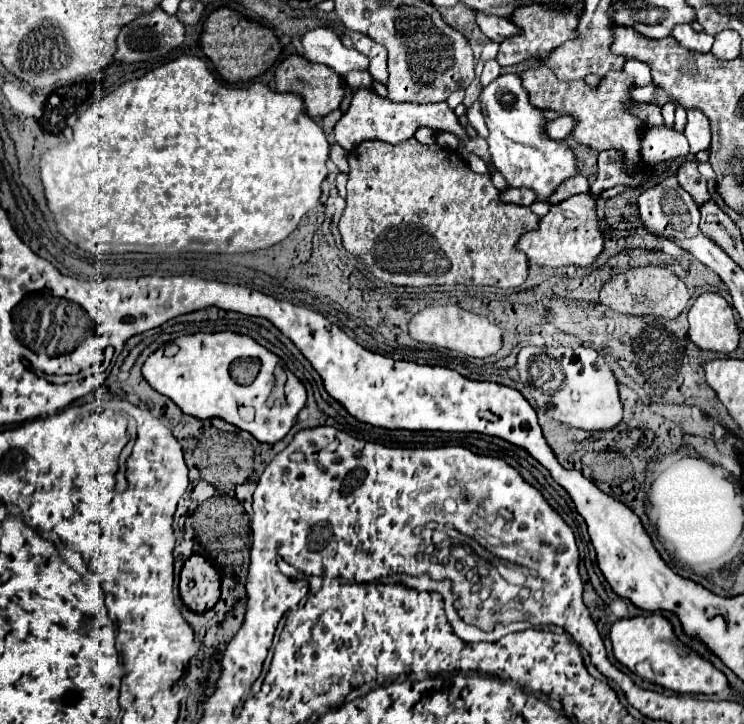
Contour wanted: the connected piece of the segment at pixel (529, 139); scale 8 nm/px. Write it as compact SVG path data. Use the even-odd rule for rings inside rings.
M506 73L486 85L480 93L480 105L490 129L488 147L492 161L512 187L530 187L536 191L538 201L548 201L562 181L578 175L572 151L564 143L546 137L544 113L530 105L528 93L524 93L518 75Z

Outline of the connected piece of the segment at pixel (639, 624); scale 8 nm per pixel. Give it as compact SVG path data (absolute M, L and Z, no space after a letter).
M648 615L648 617L632 617L632 619L620 619L612 625L610 631L612 639L612 649L614 657L634 671L636 663L650 659L652 669L656 673L656 685L676 691L676 693L704 693L704 695L714 695L720 693L722 689L728 687L728 681L722 671L718 671L710 661L704 661L700 655L690 651L688 647L674 647L680 645L672 625L666 617L662 615Z

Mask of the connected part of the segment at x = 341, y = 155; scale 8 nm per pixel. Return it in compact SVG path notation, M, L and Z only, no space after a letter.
M339 145L331 146L330 159L336 164L339 171L342 173L349 173L347 155L348 153Z

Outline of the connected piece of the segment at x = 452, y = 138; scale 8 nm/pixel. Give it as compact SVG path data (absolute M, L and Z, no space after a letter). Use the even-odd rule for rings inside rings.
M438 131L436 143L442 148L455 150L458 147L459 139L452 133Z

